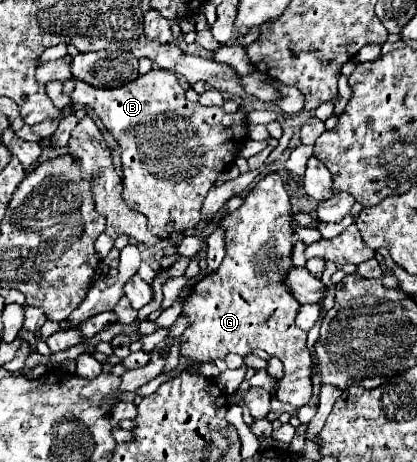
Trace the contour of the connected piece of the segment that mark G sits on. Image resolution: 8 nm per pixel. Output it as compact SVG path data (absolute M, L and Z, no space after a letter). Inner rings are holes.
M278 173L266 175L250 191L244 205L236 209L234 213L226 215L222 221L226 223L224 229L226 229L228 251L220 269L202 277L192 287L192 293L184 303L182 315L186 315L192 325L184 331L182 337L178 337L178 341L182 343L182 355L194 361L214 361L216 357L224 359L228 353L238 353L242 357L250 355L252 351L252 289L256 289L256 305L260 305L260 309L256 309L256 313L260 313L260 321L256 321L256 345L260 345L260 349L264 349L272 357L278 357L284 363L286 377L278 385L278 399L294 407L302 407L310 401L314 393L314 387L310 381L312 357L306 347L306 333L298 329L294 323L296 313L300 311L300 303L292 297L292 293L288 293L288 289L284 289L284 285L280 285L280 281L284 281L284 273L292 269L292 249L294 249L292 235L296 229L296 225L292 225L290 195L280 175Z

